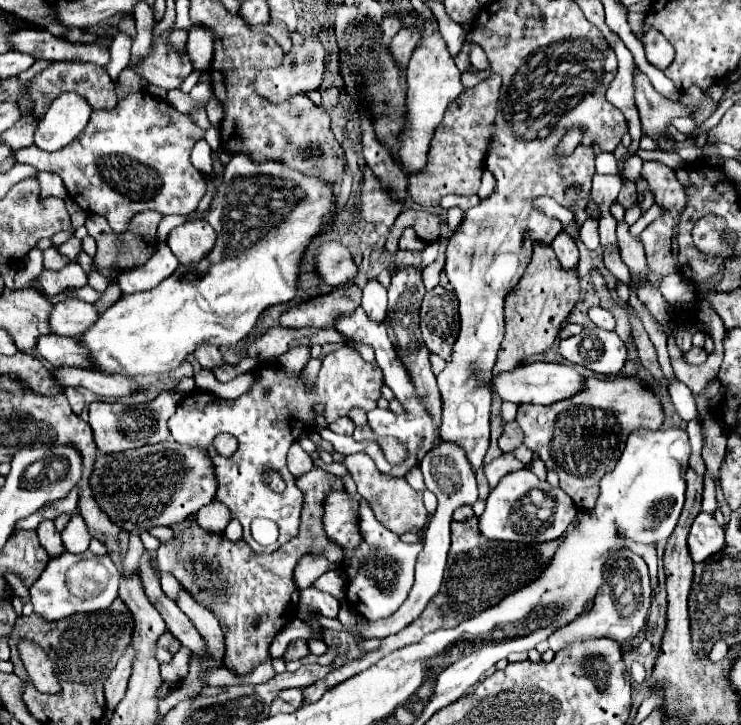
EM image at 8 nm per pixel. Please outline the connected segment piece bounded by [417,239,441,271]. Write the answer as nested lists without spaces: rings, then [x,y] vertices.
[[[437,239],[437,241],[427,244],[426,248],[423,250],[422,253],[422,261],[417,266],[418,270],[422,271],[423,269],[425,269],[425,267],[429,265],[429,263],[435,261],[439,253],[440,242],[440,239]]]

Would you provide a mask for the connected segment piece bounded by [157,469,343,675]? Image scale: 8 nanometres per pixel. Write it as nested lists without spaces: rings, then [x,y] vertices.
[[[311,469],[309,473],[301,475],[295,479],[295,485],[303,491],[303,509],[301,509],[301,525],[299,525],[299,535],[289,541],[287,545],[279,547],[277,551],[265,555],[265,553],[255,553],[245,541],[229,541],[223,533],[211,533],[205,531],[197,525],[195,515],[171,525],[175,531],[173,541],[161,541],[157,549],[157,565],[161,573],[171,573],[181,587],[191,593],[191,597],[207,607],[221,623],[221,629],[225,633],[225,667],[231,669],[235,675],[247,675],[251,673],[261,661],[269,659],[269,645],[275,639],[275,635],[289,623],[289,619],[295,619],[297,613],[297,603],[299,603],[299,589],[293,581],[293,569],[297,561],[307,555],[307,553],[323,553],[329,561],[343,561],[343,551],[337,545],[331,545],[327,541],[327,535],[323,533],[323,493],[335,485],[337,489],[343,489],[343,481],[335,475],[325,473],[323,469]]]

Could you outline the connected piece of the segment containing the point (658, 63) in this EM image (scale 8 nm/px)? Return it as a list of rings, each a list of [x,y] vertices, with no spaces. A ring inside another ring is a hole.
[[[643,23],[643,27],[641,27],[641,37],[639,37],[639,39],[641,39],[643,47],[645,47],[645,57],[647,57],[647,61],[649,61],[653,67],[665,71],[665,69],[671,65],[673,57],[675,57],[675,51],[673,51],[673,47],[669,45],[669,41],[667,41],[655,27],[645,25],[645,23]]]

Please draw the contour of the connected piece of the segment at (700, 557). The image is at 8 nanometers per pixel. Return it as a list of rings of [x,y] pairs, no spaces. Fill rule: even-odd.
[[[701,511],[691,525],[687,541],[689,541],[691,559],[695,563],[705,561],[705,557],[723,549],[723,543],[725,543],[723,527],[713,519],[713,515]]]

